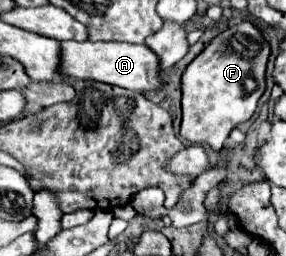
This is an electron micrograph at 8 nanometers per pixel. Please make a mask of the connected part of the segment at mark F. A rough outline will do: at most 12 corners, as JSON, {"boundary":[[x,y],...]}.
{"boundary":[[252,22],[182,74],[182,138],[220,150],[266,88]]}

